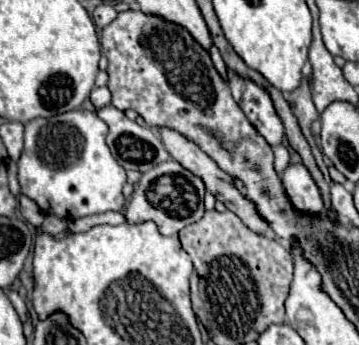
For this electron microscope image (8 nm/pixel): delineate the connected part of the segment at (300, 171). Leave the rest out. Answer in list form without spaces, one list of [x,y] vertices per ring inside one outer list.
[[[288,163],[282,171],[284,189],[294,203],[294,207],[302,213],[320,213],[322,211],[322,195],[316,187],[310,171],[302,163]]]

